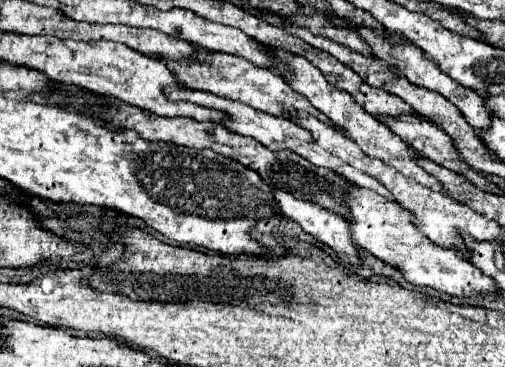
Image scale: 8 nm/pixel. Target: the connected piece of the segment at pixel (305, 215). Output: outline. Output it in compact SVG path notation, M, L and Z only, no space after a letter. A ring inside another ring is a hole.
M273 189L273 193L279 209L289 219L297 221L305 233L309 233L323 245L331 247L341 261L347 261L353 265L359 263L359 251L353 245L349 225L341 215L325 211L315 203L295 199L291 193L285 193L281 189Z

